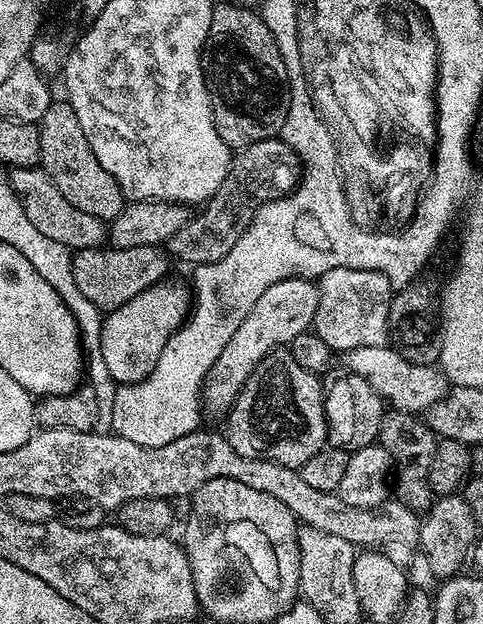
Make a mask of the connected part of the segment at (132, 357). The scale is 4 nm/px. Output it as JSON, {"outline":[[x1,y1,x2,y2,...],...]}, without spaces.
{"outline":[[170,277,146,289,140,297,132,297,128,305,120,305,120,309,109,312,102,320,100,349,114,382,119,385,143,383,156,361,160,361,160,353,164,353,164,345,171,335,186,322,191,306,191,288]]}

